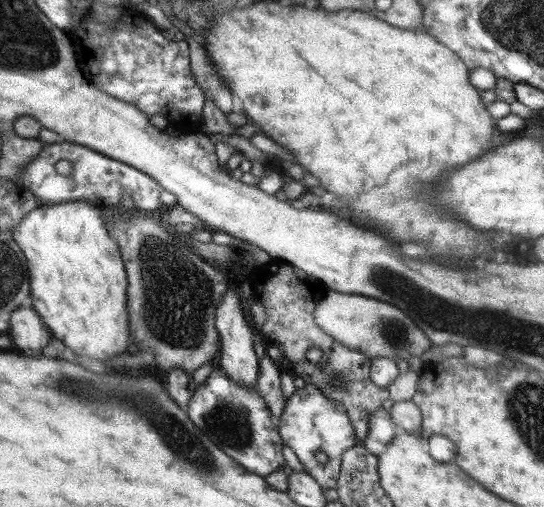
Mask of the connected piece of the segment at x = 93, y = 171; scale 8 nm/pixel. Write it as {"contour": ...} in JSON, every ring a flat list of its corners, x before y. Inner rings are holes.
{"contour":[[69,141,45,144,42,151,22,169,20,173,20,185,32,192,40,204,58,205,68,201,88,201,92,205,103,209,103,207,117,206,120,199,128,195,134,201,137,211,156,211,162,205,160,193,162,186,150,175,130,167,118,160,102,155,97,151,88,149],[66,160,72,164,72,175,64,177,60,175,54,165,58,161]]}

